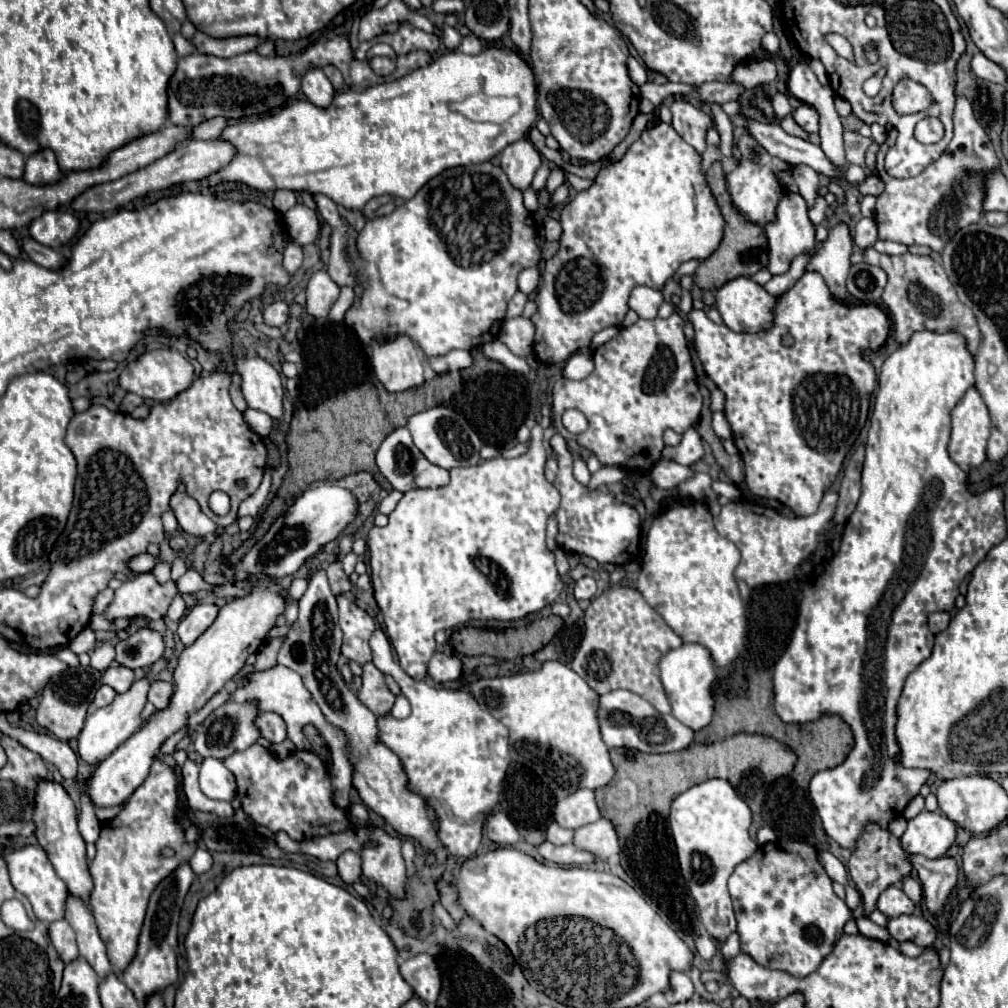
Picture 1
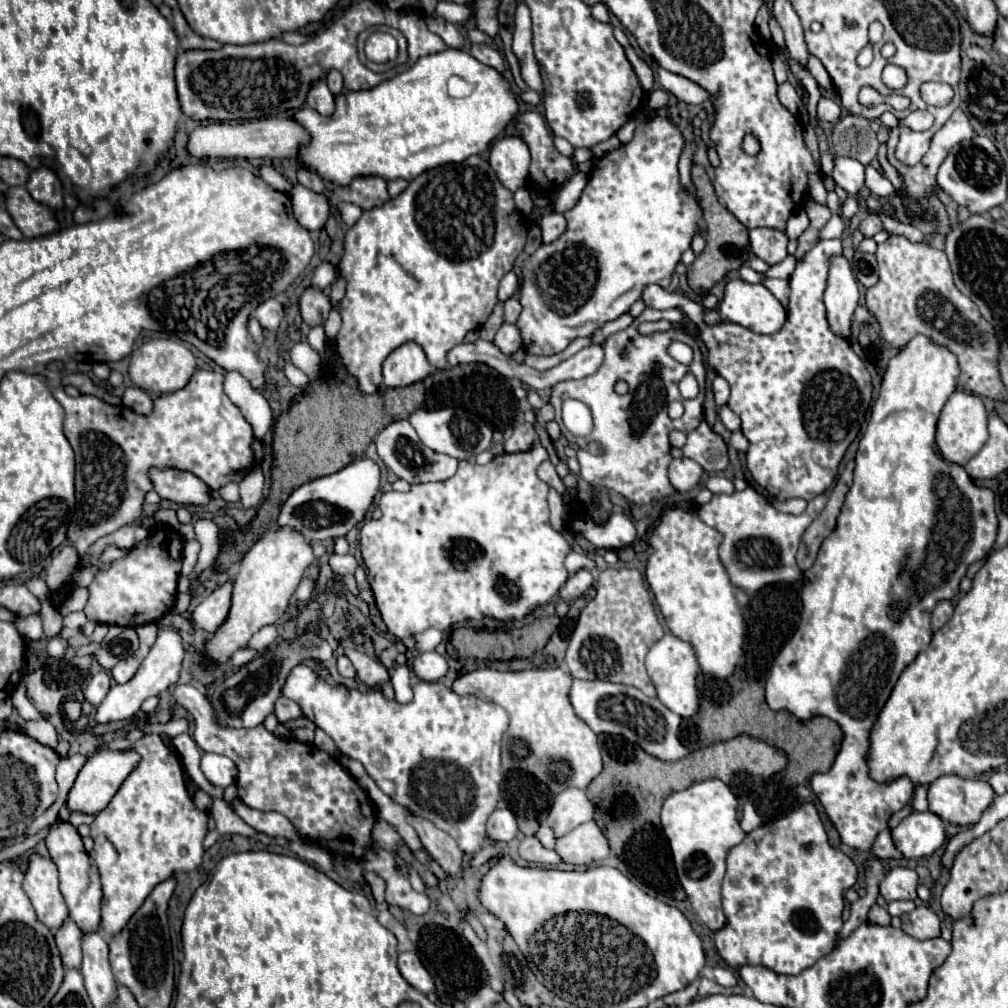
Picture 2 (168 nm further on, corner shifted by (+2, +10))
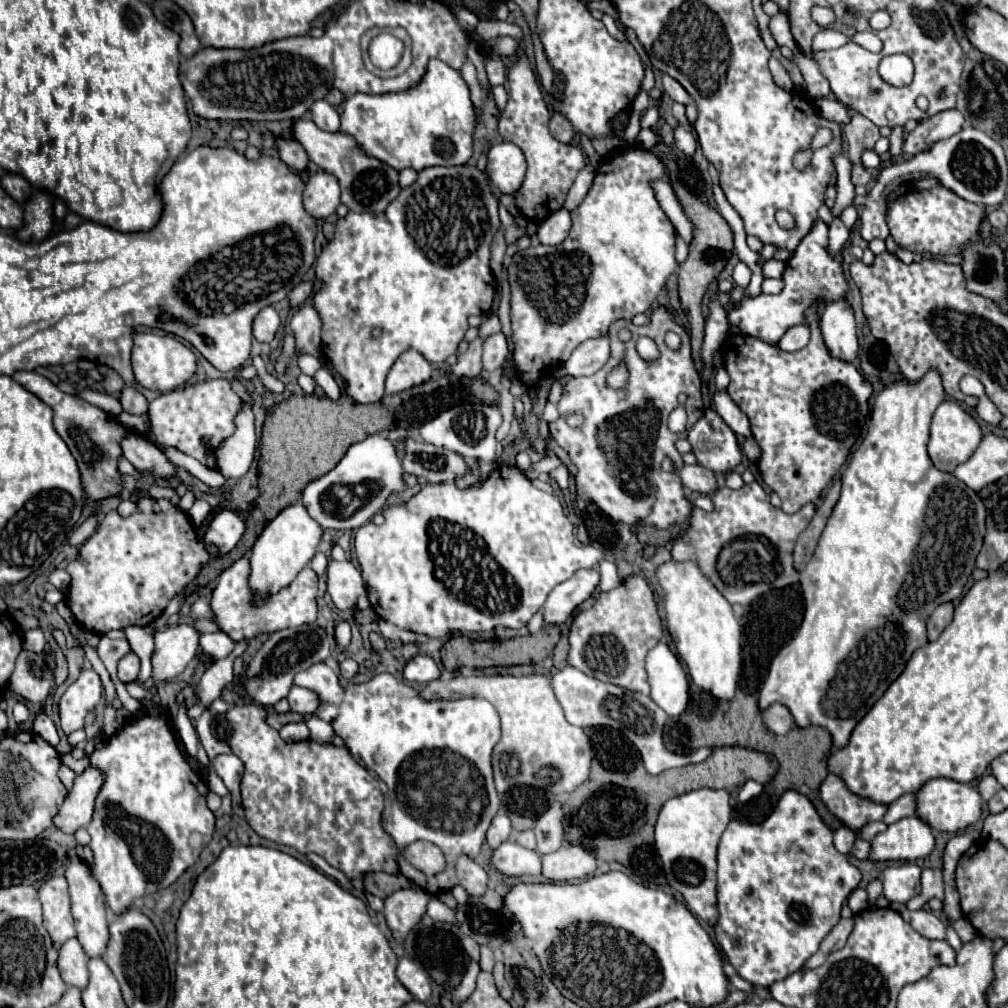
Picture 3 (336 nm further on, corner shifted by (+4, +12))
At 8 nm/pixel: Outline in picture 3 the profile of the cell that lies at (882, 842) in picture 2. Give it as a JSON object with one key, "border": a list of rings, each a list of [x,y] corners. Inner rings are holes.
{"border":[[[857,840],[855,844],[853,844],[853,848],[851,848],[851,854],[857,858],[857,860],[867,860],[869,858],[869,842],[865,842],[865,840]]]}

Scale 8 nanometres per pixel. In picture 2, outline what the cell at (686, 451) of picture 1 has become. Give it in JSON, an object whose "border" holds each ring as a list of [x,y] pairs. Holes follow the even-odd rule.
{"border":[[[701,422],[693,432],[687,434],[687,444],[681,450],[683,456],[699,462],[705,472],[719,472],[729,464],[723,438],[715,434],[707,422]]]}

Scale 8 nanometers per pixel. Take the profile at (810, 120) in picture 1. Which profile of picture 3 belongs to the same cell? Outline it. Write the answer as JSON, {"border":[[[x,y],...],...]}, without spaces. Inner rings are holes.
{"border":[[[823,98],[821,102],[815,102],[815,104],[819,108],[819,114],[827,120],[833,120],[839,124],[847,124],[851,120],[849,110],[841,102],[837,102],[835,98]]]}

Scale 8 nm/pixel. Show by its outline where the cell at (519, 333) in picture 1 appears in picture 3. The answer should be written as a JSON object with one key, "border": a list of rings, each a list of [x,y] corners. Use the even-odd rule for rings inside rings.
{"border":[[[497,332],[493,336],[489,336],[483,342],[483,370],[493,372],[497,368],[503,366],[505,358],[507,358],[509,350],[507,350],[507,340],[503,332]]]}

